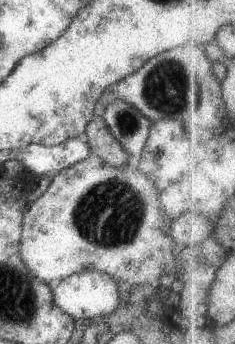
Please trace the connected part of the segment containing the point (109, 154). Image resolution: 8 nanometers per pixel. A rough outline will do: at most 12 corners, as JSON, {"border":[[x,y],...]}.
{"border":[[102,117],[88,123],[84,138],[92,155],[115,167],[128,165]]}

